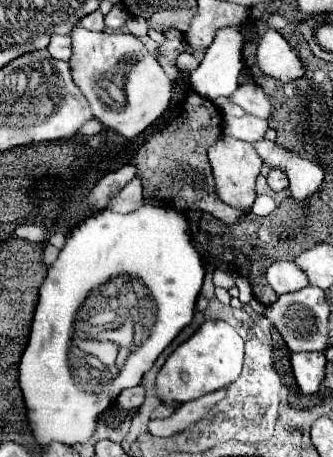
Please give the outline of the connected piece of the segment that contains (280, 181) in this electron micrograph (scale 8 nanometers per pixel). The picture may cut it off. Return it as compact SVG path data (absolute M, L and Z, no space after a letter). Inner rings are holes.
M271 169L271 171L269 171L269 175L267 175L267 183L269 183L269 187L271 187L273 191L281 191L281 189L285 189L285 187L289 185L285 173L279 171L279 169Z

